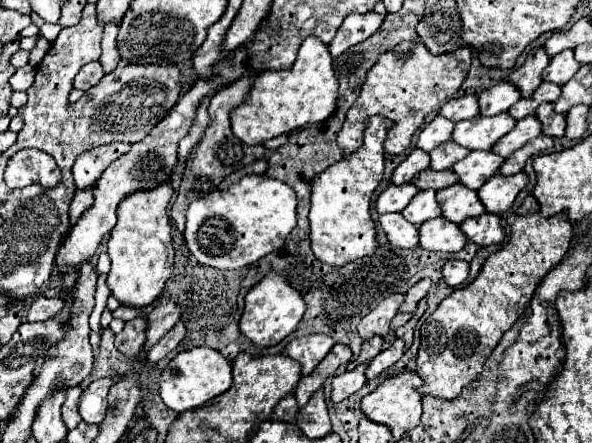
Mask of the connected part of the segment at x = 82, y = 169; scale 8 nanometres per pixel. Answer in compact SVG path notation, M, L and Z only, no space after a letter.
M113 141L109 145L99 145L99 147L83 153L83 155L79 155L75 165L73 165L75 185L79 189L91 187L99 179L99 173L103 173L117 157L121 157L129 149L131 149L129 143Z

